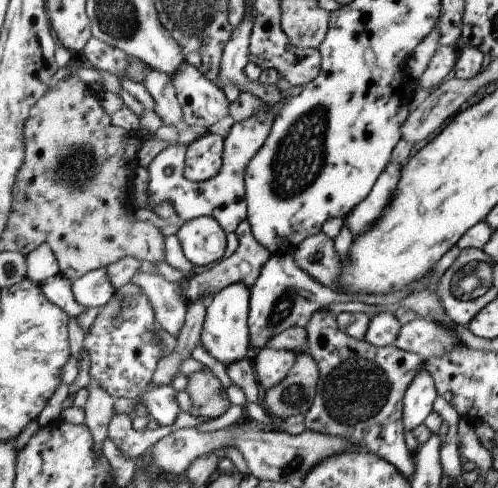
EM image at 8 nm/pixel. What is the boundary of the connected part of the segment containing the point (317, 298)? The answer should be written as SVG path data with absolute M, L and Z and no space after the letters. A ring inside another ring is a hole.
M294 252L279 253L271 256L271 259L263 266L257 283L251 288L249 335L252 336L252 355L256 356L262 349L267 348L267 343L281 335L287 329L301 326L307 327L315 313L325 309L331 303L346 303L359 301L366 305L385 305L399 303L405 299L409 292L405 289L393 291L387 295L347 295L339 292L335 287L325 287L321 281L313 279L309 273L303 271L297 261Z

